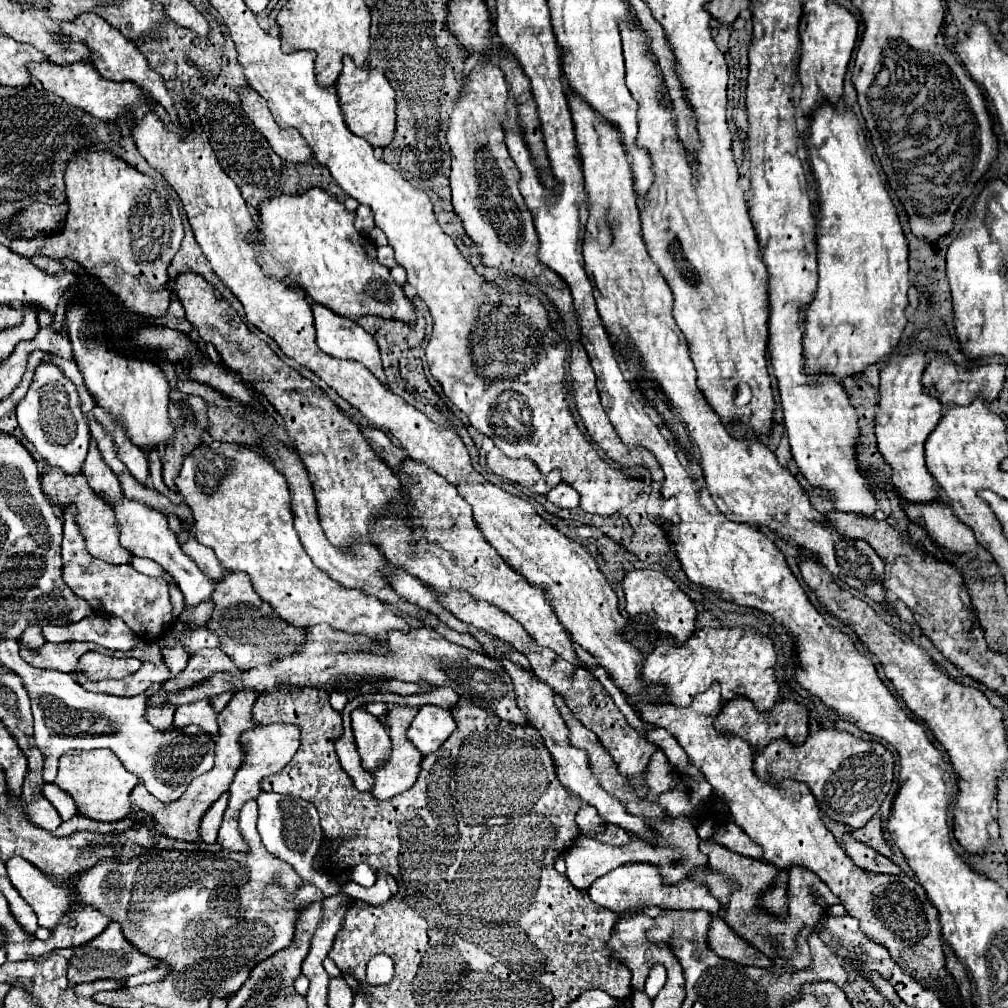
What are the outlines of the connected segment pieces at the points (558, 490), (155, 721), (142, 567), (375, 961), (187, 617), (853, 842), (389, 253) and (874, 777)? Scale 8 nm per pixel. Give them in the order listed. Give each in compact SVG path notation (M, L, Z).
M560 482L558 486L554 486L554 488L546 494L546 498L548 498L550 502L554 502L556 506L560 506L560 508L568 508L568 510L576 508L578 502L580 502L578 492L576 492L572 486L568 486L566 482Z
M148 708L146 710L148 722L152 722L152 726L160 730L168 730L172 726L172 716L174 716L174 708Z
M134 556L134 558L132 558L132 566L134 566L138 572L150 572L154 578L160 578L160 576L164 574L164 570L162 570L156 562L152 562L152 560L148 560L148 558Z
M376 954L368 966L366 966L366 986L380 986L380 984L388 984L394 976L394 964L390 956L384 954Z
M204 600L204 602L200 602L200 604L196 604L196 606L184 606L184 610L182 610L182 614L180 614L180 620L184 622L184 624L196 624L196 626L204 626L206 622L208 622L208 618L212 616L212 612L214 612L214 602L212 600Z
M846 834L842 838L842 846L846 850L846 854L854 860L856 866L868 870L868 872L876 872L876 874L900 874L900 868L886 856L878 854L874 848L866 846L864 842L852 838L850 834Z
M380 246L380 248L378 248L378 262L384 264L386 268L394 268L394 266L396 266L392 246Z
M820 728L818 732L812 732L804 744L792 744L788 738L778 738L760 748L754 770L768 782L780 782L784 778L806 782L832 820L858 830L878 812L892 786L894 756L880 742L866 742L836 728Z

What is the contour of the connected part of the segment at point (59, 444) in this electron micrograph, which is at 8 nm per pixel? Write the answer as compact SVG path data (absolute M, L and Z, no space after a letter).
M40 364L34 374L34 382L26 398L16 408L16 418L22 434L34 444L46 466L54 466L68 476L82 472L86 460L90 434L86 416L80 412L80 400L76 386L66 380L66 376L52 364Z

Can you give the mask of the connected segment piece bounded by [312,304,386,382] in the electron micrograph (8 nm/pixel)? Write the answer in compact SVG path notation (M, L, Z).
M312 304L312 314L314 314L314 326L316 326L316 344L322 352L326 352L334 358L358 360L364 366L368 366L368 370L374 372L374 376L380 382L386 382L382 362L380 362L380 354L378 354L378 344L362 326L358 326L356 322L352 322L348 318L342 318L342 316L330 312L326 306L320 306L320 304Z

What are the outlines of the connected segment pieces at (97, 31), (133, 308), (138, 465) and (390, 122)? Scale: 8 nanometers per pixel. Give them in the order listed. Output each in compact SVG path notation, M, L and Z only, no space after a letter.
M92 14L78 16L76 22L62 22L60 28L64 30L64 34L72 36L72 40L84 40L90 48L94 48L92 66L100 72L100 76L104 76L106 80L128 80L128 82L138 84L140 88L144 88L144 92L148 92L152 96L152 100L156 100L158 104L164 106L164 110L170 114L172 122L178 122L174 100L172 100L168 88L164 86L162 76L154 68L150 68L146 56L136 48L136 44L132 44L132 40L124 38L118 28L114 28L106 20L100 20L100 16L92 16Z
M96 148L92 152L82 152L80 156L74 156L66 168L64 180L70 210L64 220L62 232L40 240L12 240L12 252L16 250L16 254L28 258L36 254L44 254L48 258L74 258L92 276L96 276L112 294L116 294L126 310L146 316L164 316L172 300L172 290L164 288L170 280L166 268L178 252L184 236L176 200L170 196L162 182L154 182L152 178L136 172L134 168L128 168L128 164L116 160L116 156L104 152L104 148Z
M94 406L92 410L92 416L102 424L102 428L114 438L114 444L116 444L116 454L118 458L126 464L126 468L130 470L130 474L134 476L134 480L138 480L142 486L148 486L148 478L150 478L150 472L148 472L148 456L144 452L140 452L140 448L136 448L126 436L124 432L120 432L120 428L116 428L116 424L112 424L112 420L108 420L108 414L100 408L100 406Z
M344 56L342 62L344 62L344 68L342 68L342 74L338 76L336 94L340 98L344 120L350 132L362 136L372 146L388 146L394 138L394 128L396 128L394 88L390 86L388 78L380 68L356 66L350 56Z

